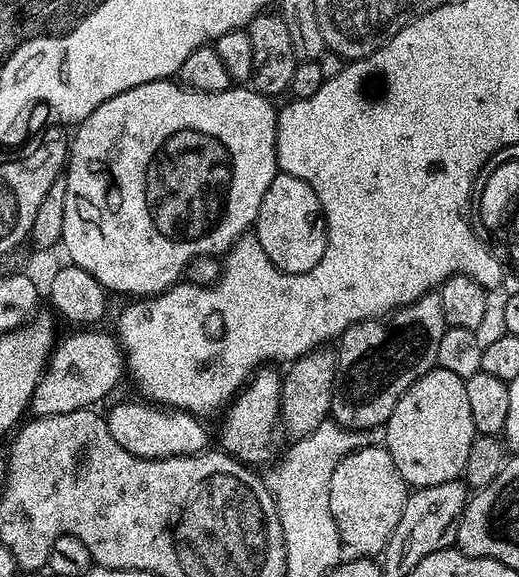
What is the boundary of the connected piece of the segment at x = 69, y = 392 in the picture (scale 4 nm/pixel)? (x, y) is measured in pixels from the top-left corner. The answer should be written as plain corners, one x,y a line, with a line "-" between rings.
78,329
75,335
55,346
45,371
30,398
29,410
35,416
76,413
93,408
124,375
124,356
113,334
102,329

